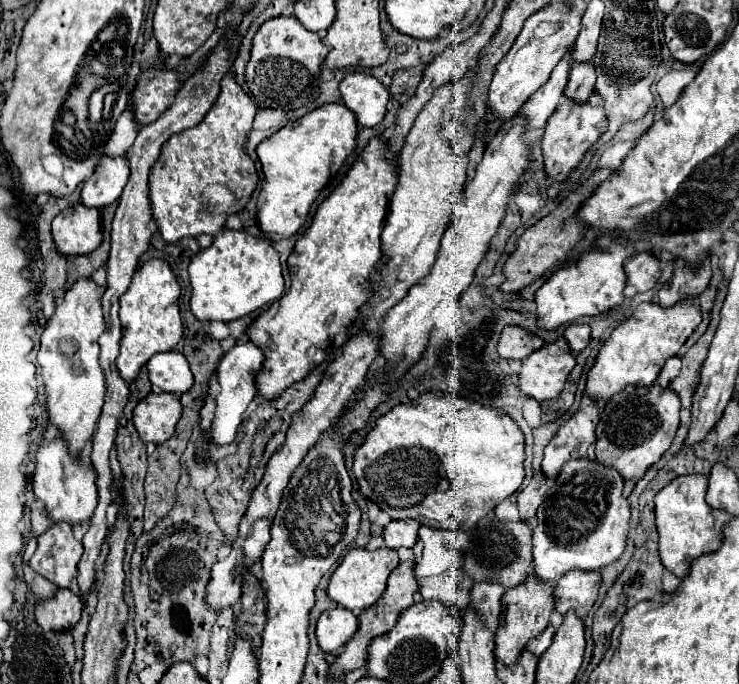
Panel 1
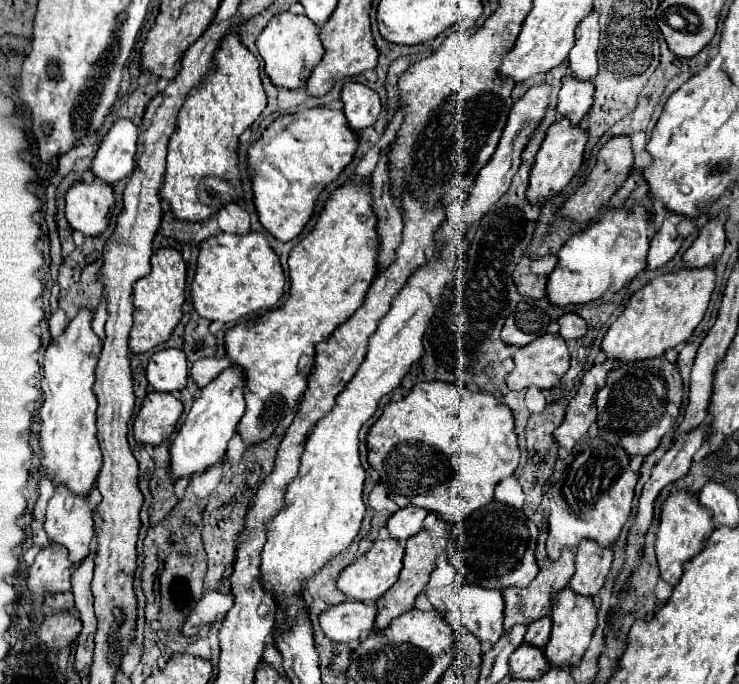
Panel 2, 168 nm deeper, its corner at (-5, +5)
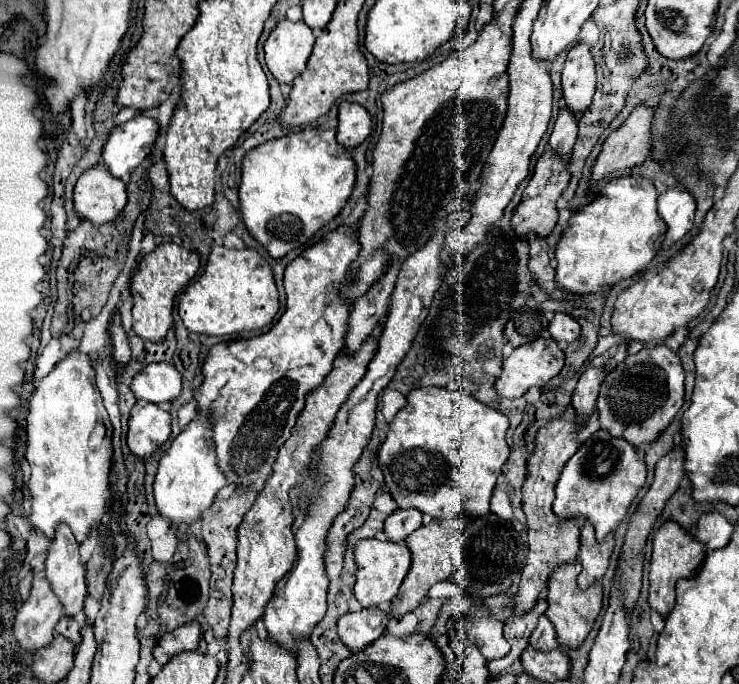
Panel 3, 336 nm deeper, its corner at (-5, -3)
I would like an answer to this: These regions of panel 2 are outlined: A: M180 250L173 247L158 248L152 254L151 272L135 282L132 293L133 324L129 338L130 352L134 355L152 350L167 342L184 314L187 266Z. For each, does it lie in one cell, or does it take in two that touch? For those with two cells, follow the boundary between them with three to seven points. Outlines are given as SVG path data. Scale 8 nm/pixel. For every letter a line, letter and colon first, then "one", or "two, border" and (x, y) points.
A: one

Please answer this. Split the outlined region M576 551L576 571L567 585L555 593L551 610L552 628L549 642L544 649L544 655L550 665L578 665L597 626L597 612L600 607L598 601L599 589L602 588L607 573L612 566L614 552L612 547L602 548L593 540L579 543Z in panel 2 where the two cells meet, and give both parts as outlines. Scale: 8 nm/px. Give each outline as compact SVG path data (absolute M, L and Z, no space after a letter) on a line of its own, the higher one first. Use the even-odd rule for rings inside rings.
M585 540L575 551L576 571L570 580L571 588L576 594L598 597L612 566L612 547L602 548L593 540Z
M567 585L555 593L551 610L552 628L549 642L544 649L544 655L550 665L578 665L597 626L597 612L600 607L598 597L576 594Z

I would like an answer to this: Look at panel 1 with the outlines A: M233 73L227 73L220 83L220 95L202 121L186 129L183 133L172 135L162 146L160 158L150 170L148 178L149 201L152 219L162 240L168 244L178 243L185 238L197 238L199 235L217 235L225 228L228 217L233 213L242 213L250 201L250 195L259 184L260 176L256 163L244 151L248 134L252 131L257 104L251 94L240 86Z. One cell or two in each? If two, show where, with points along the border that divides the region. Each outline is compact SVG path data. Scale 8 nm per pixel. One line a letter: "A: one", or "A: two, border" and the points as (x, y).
A: one

